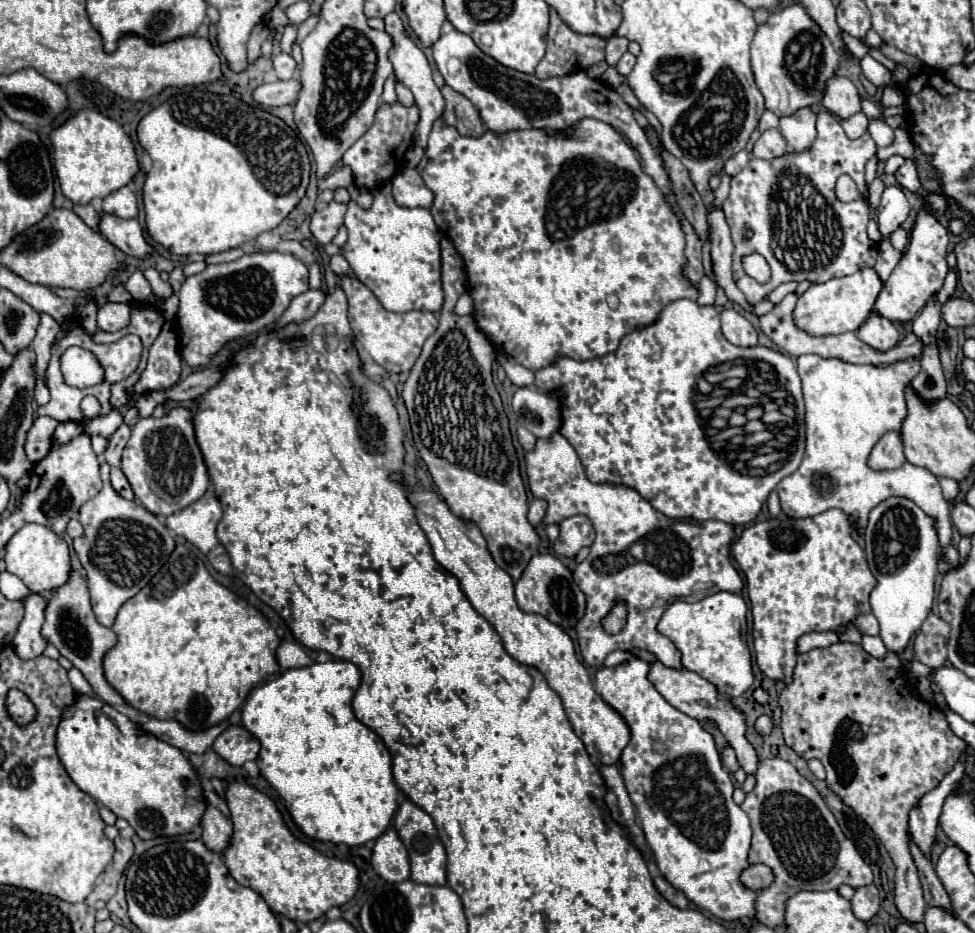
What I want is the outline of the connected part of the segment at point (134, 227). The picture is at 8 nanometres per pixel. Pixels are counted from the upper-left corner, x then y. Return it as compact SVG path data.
M102 213L98 231L130 257L146 257L152 253L152 247L146 243L142 227L136 219L120 219L120 217Z

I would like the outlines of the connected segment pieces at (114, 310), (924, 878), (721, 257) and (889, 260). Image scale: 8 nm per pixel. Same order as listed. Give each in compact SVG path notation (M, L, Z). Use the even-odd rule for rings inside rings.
M108 303L98 309L98 329L114 333L130 323L130 305Z
M910 837L910 853L912 853L912 859L918 867L918 875L920 875L920 883L922 883L922 889L924 889L926 903L930 907L944 907L944 909L952 911L950 897L948 897L942 881L938 879L938 875L932 867L932 861L922 853L922 849L918 849L918 845L912 841L912 837Z
M708 219L710 225L710 239L712 239L712 263L714 263L714 275L716 283L726 291L728 299L738 303L744 311L752 313L752 305L744 299L742 291L736 287L732 279L732 237L730 237L730 227L726 219Z
M884 239L884 241L880 243L878 261L876 261L876 265L874 265L874 271L878 273L878 277L880 277L882 283L886 283L886 279L888 279L890 273L892 273L892 269L898 265L900 257L902 257L902 253L896 251L888 239Z

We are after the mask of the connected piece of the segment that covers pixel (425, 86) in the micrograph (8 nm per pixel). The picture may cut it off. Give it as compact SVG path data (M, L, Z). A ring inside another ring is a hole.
M398 13L386 15L384 21L386 21L386 31L394 39L394 45L390 49L390 61L394 65L394 75L396 75L398 81L402 81L404 85L410 87L410 91L414 93L416 105L420 107L420 123L418 123L418 127L414 131L414 143L420 145L425 150L428 143L428 135L430 135L430 129L432 129L432 123L442 115L442 109L444 109L446 103L444 103L444 97L442 97L440 89L436 87L436 83L432 79L432 69L430 69L430 63L428 63L424 51L410 37L406 37L406 29L404 29L404 23L398 17Z

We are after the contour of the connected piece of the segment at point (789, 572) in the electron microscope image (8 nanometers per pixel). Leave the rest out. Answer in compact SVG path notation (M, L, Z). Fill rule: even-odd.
M828 509L820 515L808 517L808 519L792 519L786 515L762 521L762 523L754 523L750 527L746 527L742 531L742 535L732 541L730 545L730 553L736 559L738 567L744 571L746 575L746 583L748 583L748 595L750 595L750 603L752 603L752 619L754 619L754 627L752 627L752 637L754 637L754 651L756 651L756 661L762 669L762 673L774 681L782 681L782 683L790 683L792 681L792 669L796 665L796 639L804 633L812 633L812 631L836 631L838 625L842 623L850 623L856 615L860 613L870 613L870 591L876 585L876 579L872 577L868 563L866 563L866 555L864 551L858 547L858 543L852 539L852 525L848 523L848 515L842 513L840 509Z

